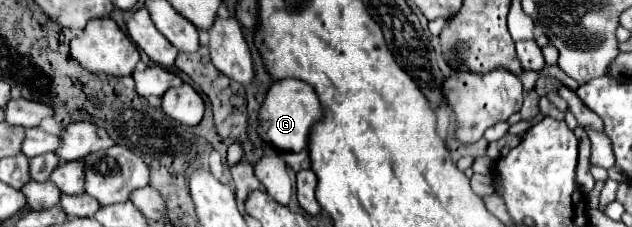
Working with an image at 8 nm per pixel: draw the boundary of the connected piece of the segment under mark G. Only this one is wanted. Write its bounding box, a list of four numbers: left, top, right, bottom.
[258,78,322,152]

